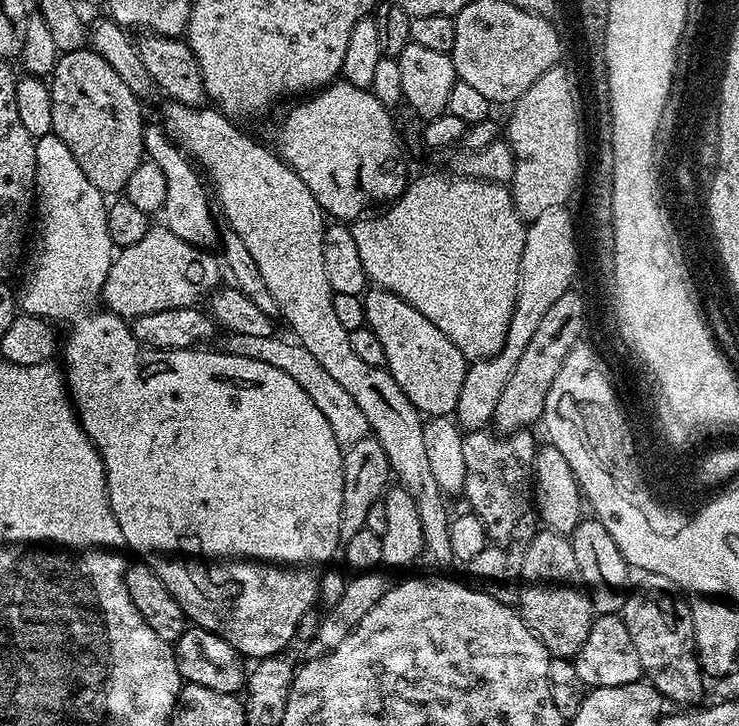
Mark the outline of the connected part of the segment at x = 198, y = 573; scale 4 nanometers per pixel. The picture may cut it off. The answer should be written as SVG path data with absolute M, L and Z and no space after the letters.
M45 134L42 138L39 137L36 140L36 191L34 193L34 240L36 236L36 245L33 248L31 245L30 251L26 256L26 263L23 265L23 268L25 268L24 277L20 280L20 292L18 288L19 311L30 316L42 318L56 326L61 326L61 323L68 330L68 337L65 340L63 337L62 340L62 356L64 352L64 364L62 363L62 366L65 375L68 377L69 395L77 410L77 415L80 417L84 432L92 439L93 446L98 450L98 454L102 458L102 466L106 474L108 497L110 498L110 510L114 510L114 518L118 518L118 530L122 530L122 538L124 539L125 545L129 549L132 547L140 555L137 557L143 563L148 564L150 570L154 570L154 574L158 574L158 578L162 578L166 590L170 590L170 594L174 594L178 606L182 606L182 610L195 627L210 630L214 634L218 634L218 638L226 638L226 642L230 642L230 646L234 646L234 650L238 650L240 655L249 661L255 662L264 660L268 656L276 656L289 647L287 644L292 639L294 641L297 639L300 631L300 620L313 611L312 603L314 605L317 603L320 594L320 578L326 568L324 563L335 552L337 555L338 549L341 547L340 515L342 514L342 478L344 477L345 449L338 442L338 438L334 438L334 430L330 430L330 422L326 422L326 414L322 414L322 410L318 410L318 406L314 406L314 398L310 398L310 394L306 394L306 390L302 390L302 386L298 386L298 382L294 382L294 378L290 378L290 374L286 374L286 370L278 370L278 366L270 366L270 362L236 356L233 352L227 350L221 350L221 352L204 352L208 350L201 350L199 347L151 348L142 342L138 342L138 338L134 338L129 321L125 317L116 316L114 313L109 312L107 307L102 306L100 301L102 289L114 259L114 245L110 238L110 230L106 230L107 213L108 204L106 203L105 193L100 192L98 186L94 186L94 182L90 182L90 178L86 178L86 174L82 174L82 166L78 166L78 162L74 162L74 154L70 154L70 150L66 147L66 142L62 142L62 138L51 134Z

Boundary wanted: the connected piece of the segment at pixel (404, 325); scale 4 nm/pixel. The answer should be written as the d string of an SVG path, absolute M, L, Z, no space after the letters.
M369 287L362 296L364 302L364 323L382 342L382 351L386 353L384 367L402 386L402 394L425 417L451 417L458 406L458 394L462 394L462 381L466 378L469 361L465 360L462 350L425 318L418 314L410 302L398 294L387 292L384 288Z

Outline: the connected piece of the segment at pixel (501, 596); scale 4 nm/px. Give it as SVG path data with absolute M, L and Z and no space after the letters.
M481 430L478 432L464 432L464 441L462 442L462 455L466 458L466 482L464 483L464 491L462 493L463 499L468 499L467 507L476 515L482 522L484 533L486 534L486 542L482 546L482 554L478 554L478 558L467 561L466 568L472 571L472 576L477 585L483 591L488 592L494 598L498 598L498 602L503 604L515 605L520 598L520 588L518 581L521 579L523 559L526 555L527 547L537 534L538 531L538 517L536 515L536 505L534 503L534 473L532 467L536 461L536 449L538 447L538 440L532 437L531 431L525 430L522 432L510 432L507 434L497 434L492 430Z

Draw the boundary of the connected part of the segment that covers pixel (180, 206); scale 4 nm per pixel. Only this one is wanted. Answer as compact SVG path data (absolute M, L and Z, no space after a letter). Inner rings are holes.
M149 123L145 127L144 151L147 159L158 162L162 174L166 174L166 202L162 209L163 227L178 234L178 238L182 238L184 242L190 242L205 250L211 249L213 247L211 244L215 240L217 243L218 232L216 236L216 220L208 209L210 192L206 187L205 177L198 171L197 165L168 137L167 132L159 123ZM204 184L206 189L204 189Z

